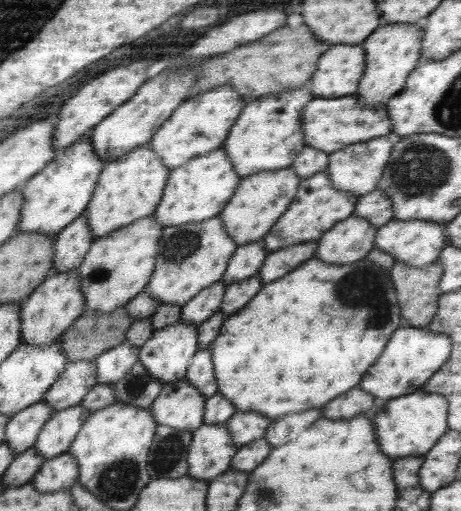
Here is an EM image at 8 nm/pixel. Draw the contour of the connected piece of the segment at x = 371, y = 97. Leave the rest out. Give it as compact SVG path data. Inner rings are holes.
M423 22L382 24L365 38L362 43L365 51L365 70L359 81L359 90L355 93L365 107L386 105L393 95L397 95L405 87L408 75L419 65L421 38Z

